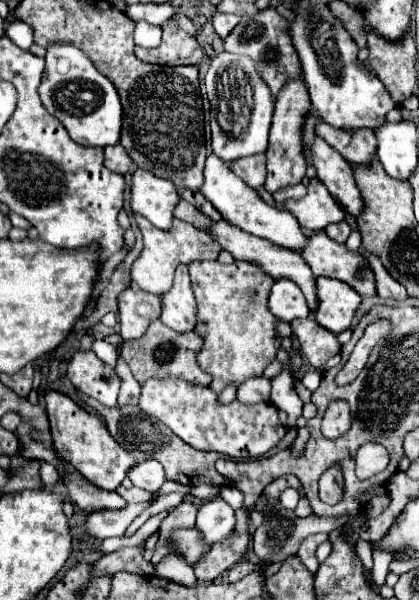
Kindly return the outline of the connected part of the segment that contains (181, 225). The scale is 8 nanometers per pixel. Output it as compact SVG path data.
M135 214L135 220L143 234L143 250L131 266L131 278L145 292L151 292L151 294L167 292L173 282L173 272L179 264L187 264L193 260L215 260L217 254L221 252L221 246L207 232L201 232L193 224L183 222L179 218L173 218L169 230L155 228L149 220L145 220L139 214Z

